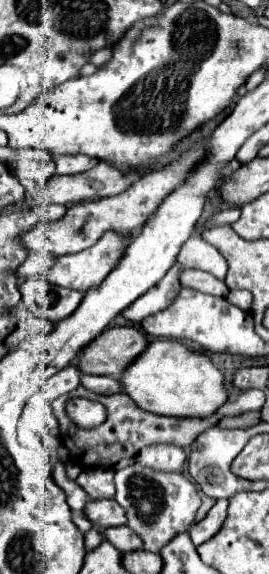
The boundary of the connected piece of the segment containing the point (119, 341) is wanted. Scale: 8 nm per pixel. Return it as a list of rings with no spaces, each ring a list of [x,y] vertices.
[[[115,326],[105,330],[103,336],[95,340],[95,344],[83,348],[79,370],[83,374],[119,378],[145,348],[147,338],[143,332],[129,326]]]

